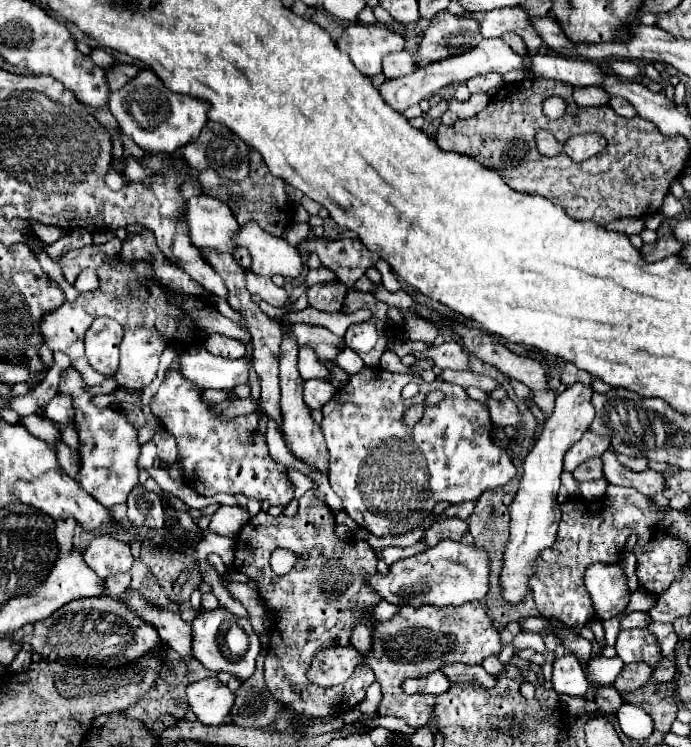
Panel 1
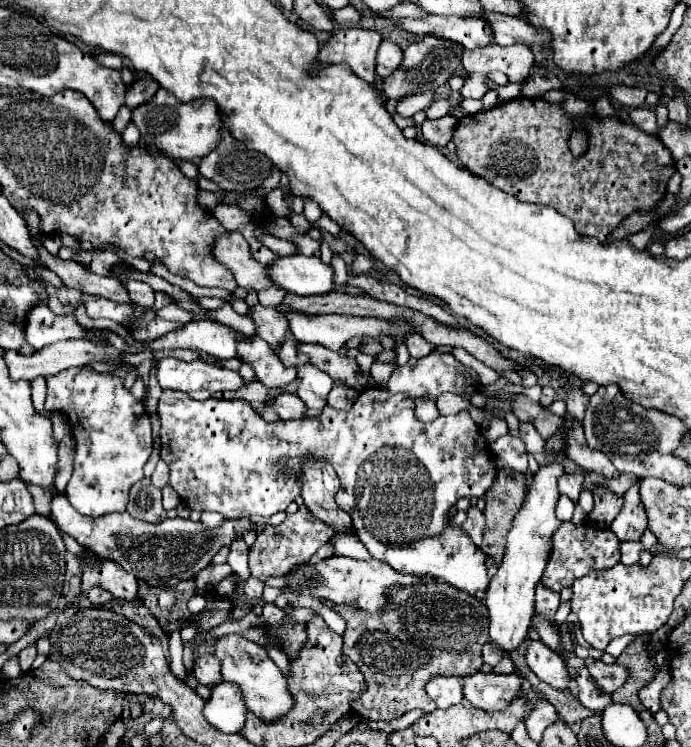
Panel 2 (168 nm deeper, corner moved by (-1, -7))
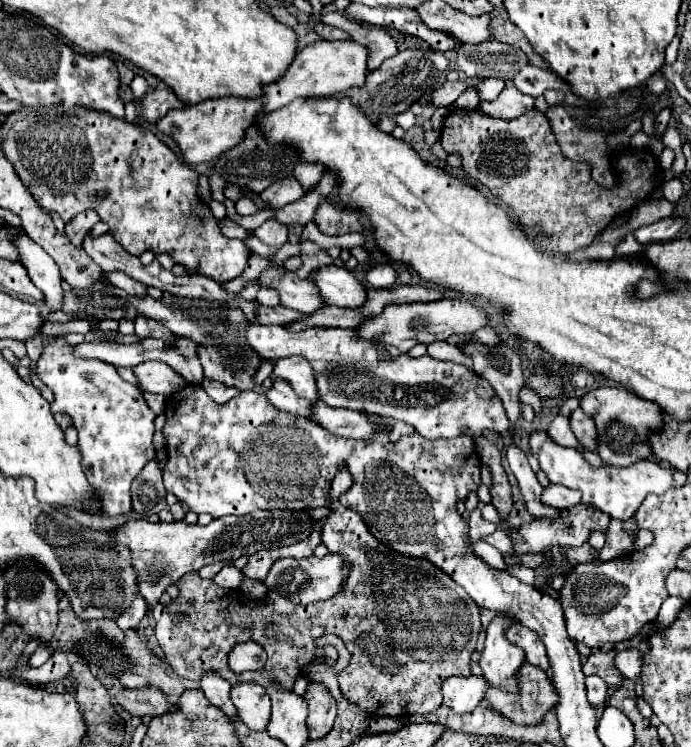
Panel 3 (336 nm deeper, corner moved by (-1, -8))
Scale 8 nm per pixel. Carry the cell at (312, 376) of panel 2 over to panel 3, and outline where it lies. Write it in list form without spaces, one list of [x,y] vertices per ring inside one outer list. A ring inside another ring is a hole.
[[[301,355],[277,359],[271,379],[287,379],[299,397],[303,397],[303,399],[307,399],[311,403],[319,401],[315,371],[309,365],[309,361],[305,357],[301,357]]]

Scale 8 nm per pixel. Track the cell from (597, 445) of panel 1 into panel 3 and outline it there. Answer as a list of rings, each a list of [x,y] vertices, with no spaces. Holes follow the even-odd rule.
[[[549,485],[549,487],[545,487],[541,501],[549,503],[555,509],[569,509],[569,507],[581,503],[581,491],[575,491],[575,489],[563,487],[563,485]]]

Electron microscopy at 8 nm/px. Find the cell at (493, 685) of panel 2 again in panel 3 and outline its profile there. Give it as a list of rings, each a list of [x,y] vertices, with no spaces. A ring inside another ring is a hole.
[[[523,663],[523,667],[517,671],[517,691],[515,693],[507,691],[503,687],[487,687],[483,699],[489,703],[489,707],[493,711],[499,711],[501,715],[505,715],[507,719],[511,719],[513,723],[519,723],[519,725],[539,723],[541,717],[553,707],[553,703],[557,703],[557,695],[553,691],[553,685],[551,685],[551,679],[547,677],[547,673],[529,663]]]

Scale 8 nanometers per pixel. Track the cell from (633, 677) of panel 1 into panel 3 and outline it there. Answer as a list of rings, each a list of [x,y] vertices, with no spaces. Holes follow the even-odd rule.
[[[613,651],[591,653],[587,663],[583,665],[583,673],[601,677],[609,687],[617,687],[621,683],[621,679],[623,679],[619,669],[613,665]]]

